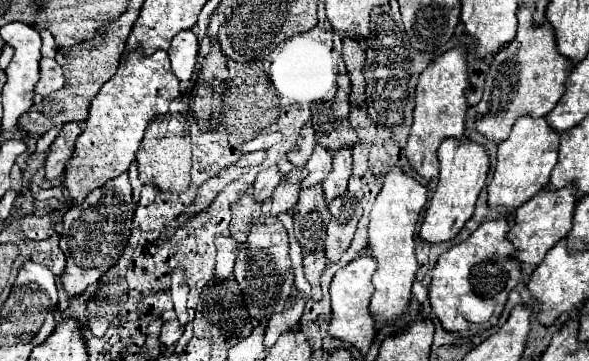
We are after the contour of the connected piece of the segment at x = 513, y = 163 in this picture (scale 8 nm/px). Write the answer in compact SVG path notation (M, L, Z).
M523 115L511 129L507 141L499 143L497 151L497 167L493 179L487 187L489 191L489 205L491 207L505 207L505 213L515 211L523 201L531 199L539 189L549 183L549 175L557 163L561 135L555 131L545 117L531 117Z

